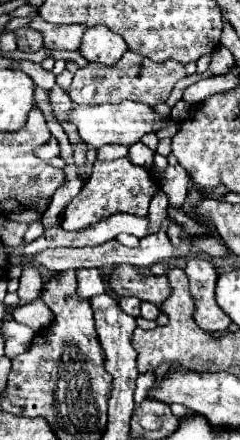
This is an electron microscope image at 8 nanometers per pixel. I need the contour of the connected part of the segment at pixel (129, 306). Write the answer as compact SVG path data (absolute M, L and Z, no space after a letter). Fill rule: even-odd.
M119 298L119 306L121 306L121 310L127 312L129 316L133 316L133 318L139 316L139 306L141 306L141 302L139 302L137 298Z

